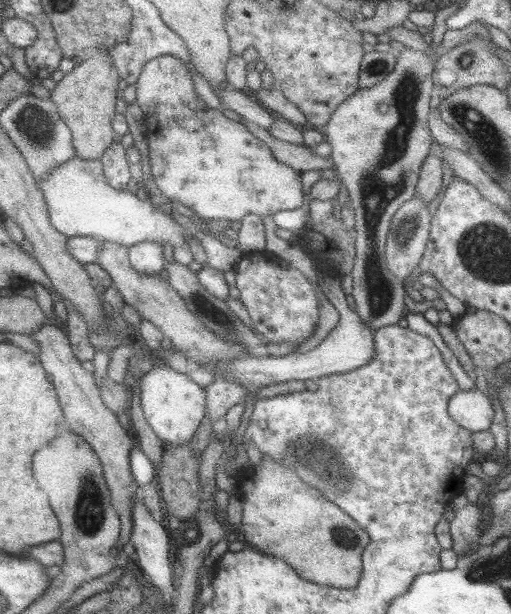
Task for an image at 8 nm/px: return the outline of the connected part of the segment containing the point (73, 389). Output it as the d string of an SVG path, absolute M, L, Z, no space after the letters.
M44 323L31 337L39 344L40 354L37 358L49 374L55 386L65 421L72 432L85 438L101 460L103 475L110 491L112 505L118 513L121 522L119 544L123 546L131 540L132 515L131 508L136 500L140 500L140 485L137 484L129 465L129 450L137 441L130 430L124 429L118 423L118 417L105 404L101 397L98 384L92 373L84 370L72 352L68 336L58 327Z

